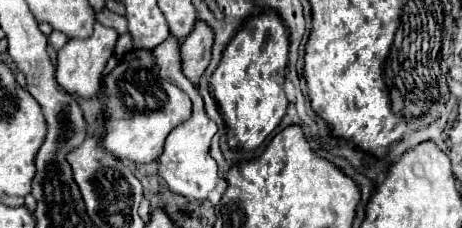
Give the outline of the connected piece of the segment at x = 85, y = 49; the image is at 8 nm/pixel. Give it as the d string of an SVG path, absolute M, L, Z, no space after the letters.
M100 22L94 24L94 32L88 38L68 40L62 46L62 50L58 50L58 64L56 64L56 74L54 74L58 88L64 94L70 94L76 98L84 98L84 100L96 98L100 92L100 72L106 68L106 62L114 54L116 40L118 40L118 32L114 28L102 26Z

